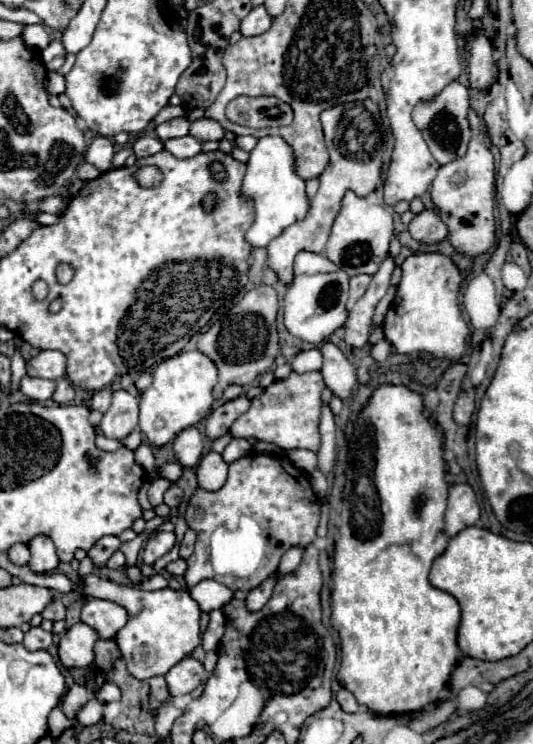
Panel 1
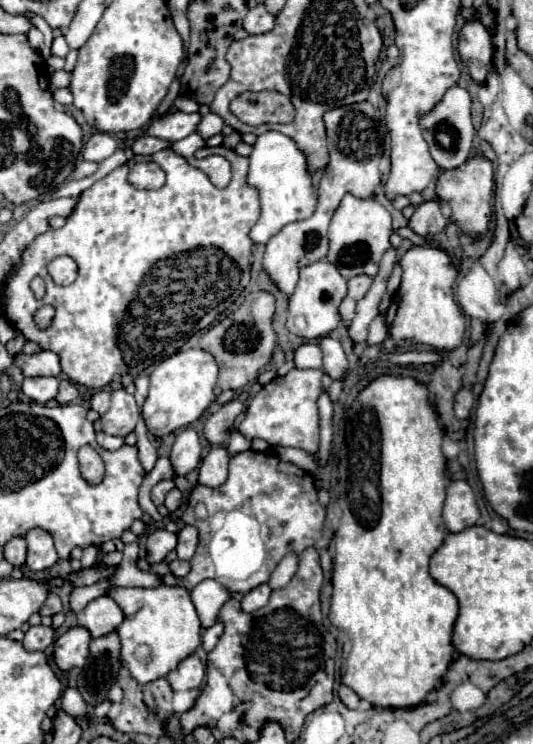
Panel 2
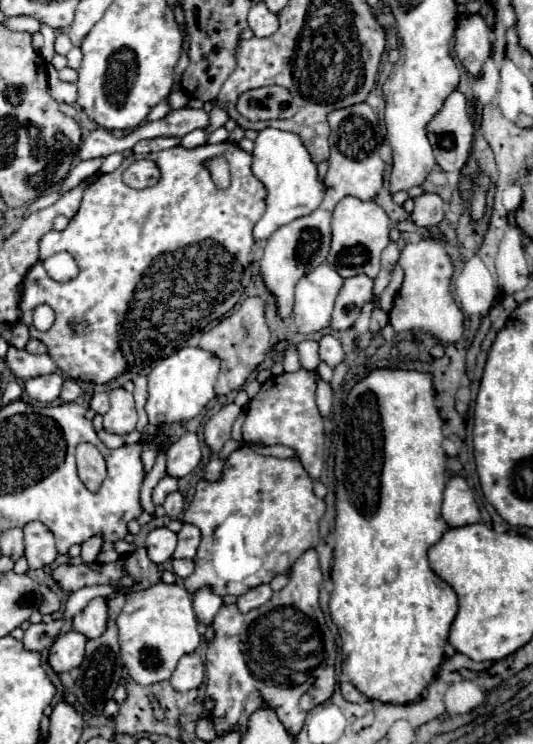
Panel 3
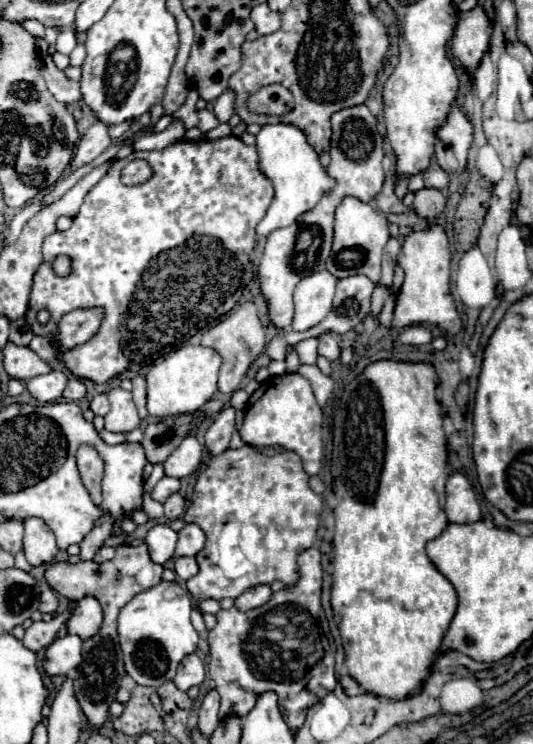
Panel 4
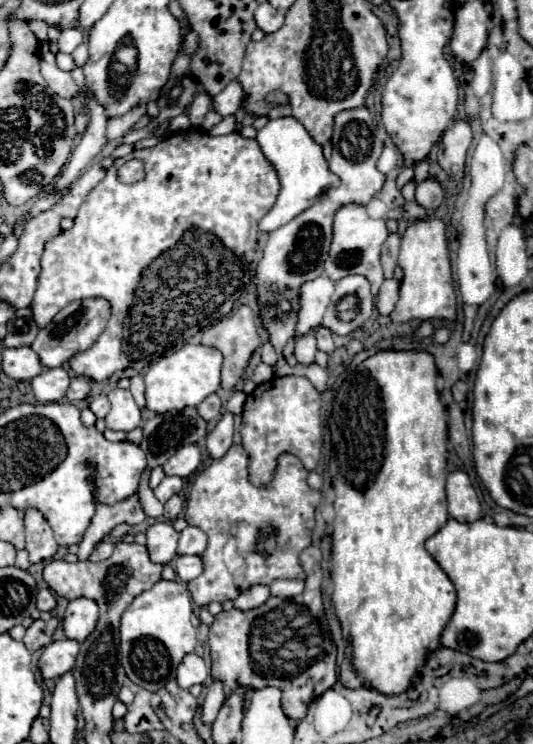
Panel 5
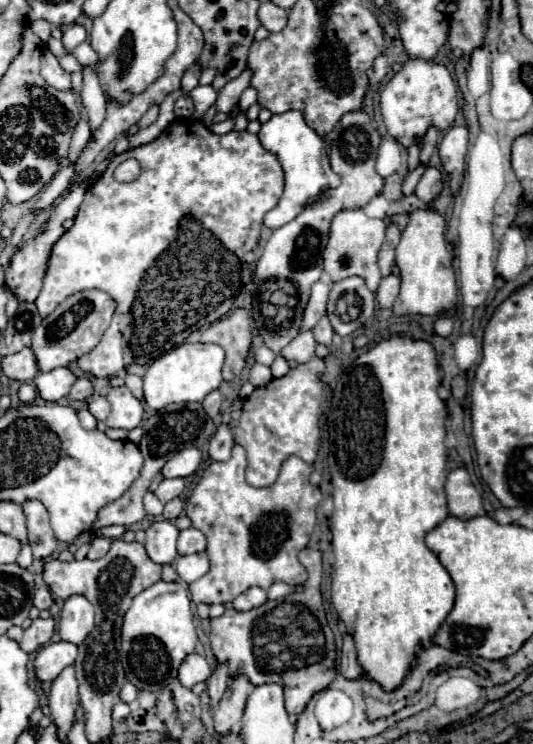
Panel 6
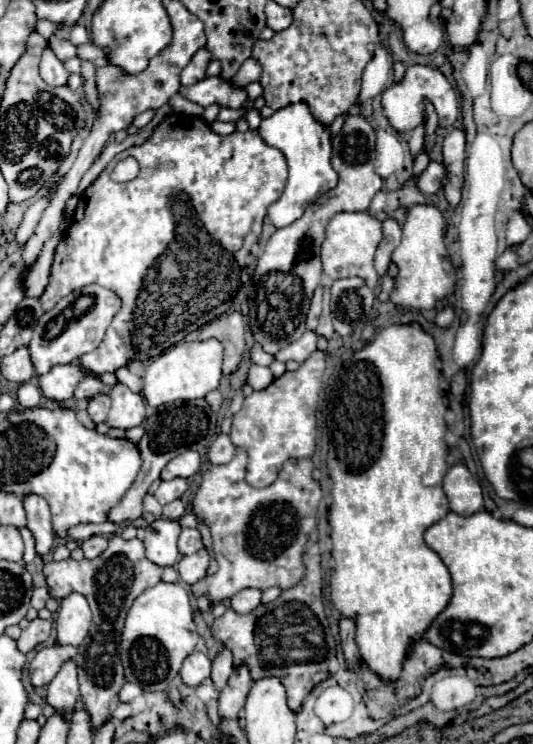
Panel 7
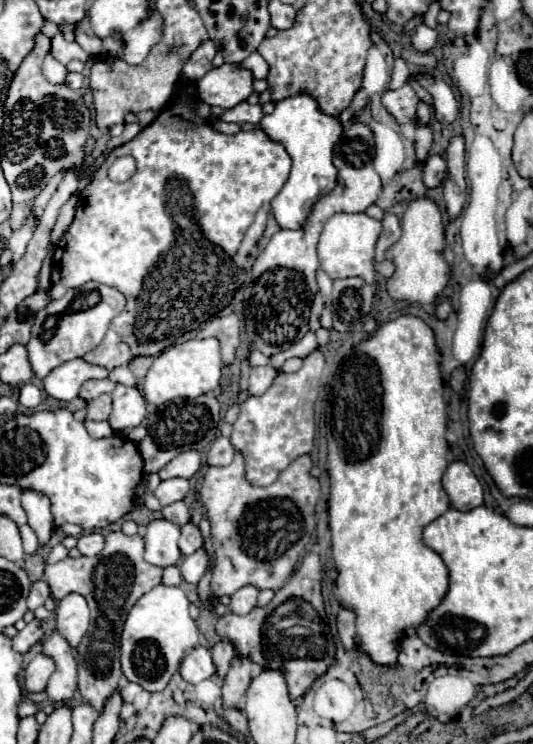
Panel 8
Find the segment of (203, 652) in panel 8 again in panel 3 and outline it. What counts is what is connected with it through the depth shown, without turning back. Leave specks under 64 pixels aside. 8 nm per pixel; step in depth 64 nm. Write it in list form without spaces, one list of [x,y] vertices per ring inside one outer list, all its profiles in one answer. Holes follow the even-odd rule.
[[[186,654],[184,658],[180,658],[170,682],[178,692],[198,688],[204,682],[204,662],[200,660],[200,656]]]

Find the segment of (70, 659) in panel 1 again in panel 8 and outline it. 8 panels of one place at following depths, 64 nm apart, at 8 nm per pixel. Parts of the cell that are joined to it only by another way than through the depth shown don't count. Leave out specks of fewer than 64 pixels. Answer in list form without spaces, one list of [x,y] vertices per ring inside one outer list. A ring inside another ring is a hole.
[[[38,654],[24,670],[24,688],[28,692],[44,692],[48,678],[54,672],[54,668],[56,666],[48,656]]]

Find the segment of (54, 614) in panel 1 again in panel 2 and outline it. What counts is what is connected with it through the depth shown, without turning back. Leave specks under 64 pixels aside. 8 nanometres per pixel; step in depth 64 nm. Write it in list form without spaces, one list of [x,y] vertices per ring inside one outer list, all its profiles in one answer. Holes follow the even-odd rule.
[[[50,592],[44,606],[40,608],[40,616],[54,616],[56,612],[62,612],[62,602],[60,602],[60,598],[56,594]]]

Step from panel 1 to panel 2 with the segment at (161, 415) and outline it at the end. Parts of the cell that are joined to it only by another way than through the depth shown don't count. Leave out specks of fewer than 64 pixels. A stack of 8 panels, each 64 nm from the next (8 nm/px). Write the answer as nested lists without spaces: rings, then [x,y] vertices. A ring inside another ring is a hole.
[[[200,348],[182,350],[162,360],[150,374],[150,392],[142,406],[148,430],[152,430],[156,436],[164,436],[200,418],[202,412],[216,400],[214,396],[216,378],[218,378],[216,360],[212,358],[212,354]]]

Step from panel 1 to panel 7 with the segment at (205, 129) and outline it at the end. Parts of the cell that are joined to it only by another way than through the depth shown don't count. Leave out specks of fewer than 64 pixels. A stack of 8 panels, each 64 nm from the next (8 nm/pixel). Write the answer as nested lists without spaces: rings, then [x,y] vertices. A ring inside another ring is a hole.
[[[248,58],[248,60],[240,66],[240,70],[238,70],[238,74],[234,76],[232,82],[234,82],[236,86],[248,86],[250,82],[260,80],[260,74],[262,74],[260,62],[256,62],[256,58]]]

